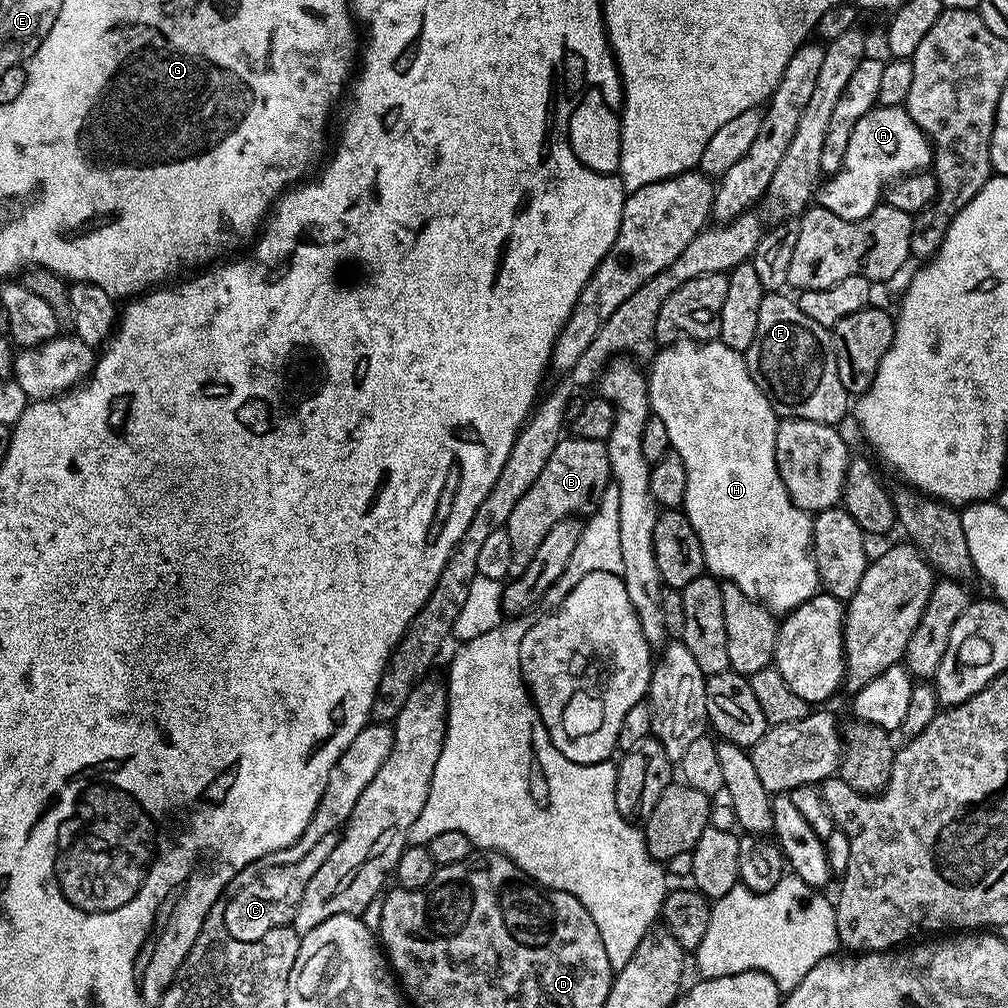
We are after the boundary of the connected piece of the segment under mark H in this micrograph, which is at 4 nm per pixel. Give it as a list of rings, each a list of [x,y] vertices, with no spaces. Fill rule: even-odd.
[[[682,338],[677,344],[663,345],[652,357],[650,367],[646,372],[650,412],[651,415],[662,418],[663,424],[666,425],[666,431],[670,433],[671,451],[676,452],[678,458],[682,458],[682,463],[686,465],[686,498],[682,505],[682,511],[688,517],[690,526],[694,526],[694,534],[698,534],[698,542],[702,542],[705,569],[717,580],[738,586],[738,590],[742,590],[742,594],[763,602],[773,614],[787,614],[794,611],[799,604],[816,595],[821,587],[816,560],[812,556],[813,517],[794,506],[794,502],[778,474],[778,466],[776,465],[778,417],[776,411],[772,409],[772,404],[766,398],[766,394],[750,378],[747,359],[741,353],[730,350],[730,346],[720,343],[719,339],[701,342]]]

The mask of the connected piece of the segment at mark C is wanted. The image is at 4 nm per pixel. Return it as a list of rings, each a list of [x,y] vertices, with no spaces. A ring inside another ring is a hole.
[[[340,832],[326,834],[306,858],[289,864],[274,864],[257,871],[256,877],[249,884],[239,885],[232,897],[224,900],[224,925],[226,930],[238,942],[254,942],[261,940],[270,930],[287,928],[291,925],[294,914],[298,914],[298,906],[302,902],[302,894],[306,894],[306,886],[310,886],[310,878],[320,869],[322,862],[330,858],[330,850],[338,846]]]

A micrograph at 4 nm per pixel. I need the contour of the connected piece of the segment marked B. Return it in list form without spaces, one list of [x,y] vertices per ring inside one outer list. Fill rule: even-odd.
[[[569,435],[561,438],[558,446],[554,446],[554,454],[538,474],[538,479],[522,498],[518,498],[518,506],[510,514],[507,530],[510,534],[510,570],[509,577],[522,574],[526,566],[530,566],[530,558],[538,551],[542,538],[550,531],[554,522],[569,518],[584,518],[595,512],[604,491],[610,487],[612,467],[608,457],[608,446],[605,441],[591,440],[581,436]]]

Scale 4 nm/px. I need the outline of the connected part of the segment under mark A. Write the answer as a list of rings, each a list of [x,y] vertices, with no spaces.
[[[907,107],[871,108],[862,118],[858,118],[858,126],[854,126],[854,134],[850,134],[850,146],[846,146],[842,166],[817,187],[815,203],[830,210],[830,214],[838,214],[838,218],[866,218],[866,214],[882,203],[884,189],[893,180],[909,176],[911,172],[925,171],[932,163],[932,154],[928,135],[918,126],[918,122],[914,122],[914,118],[910,118]]]

